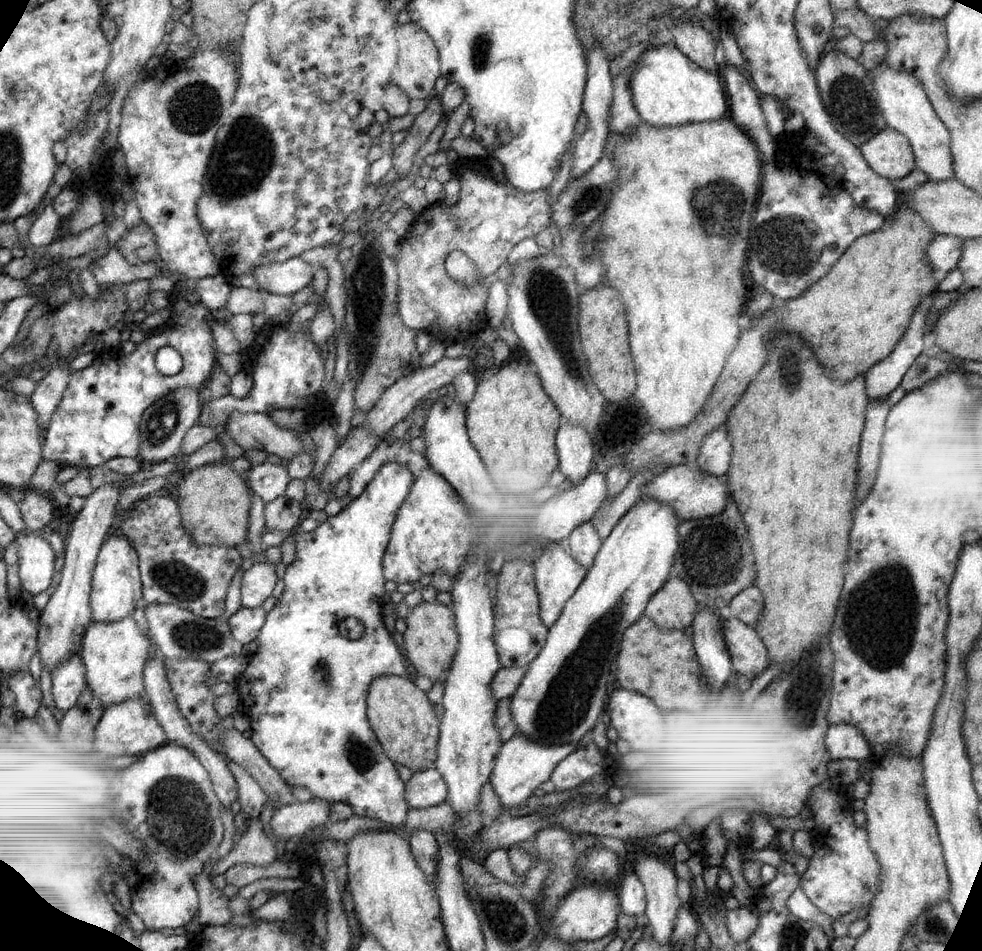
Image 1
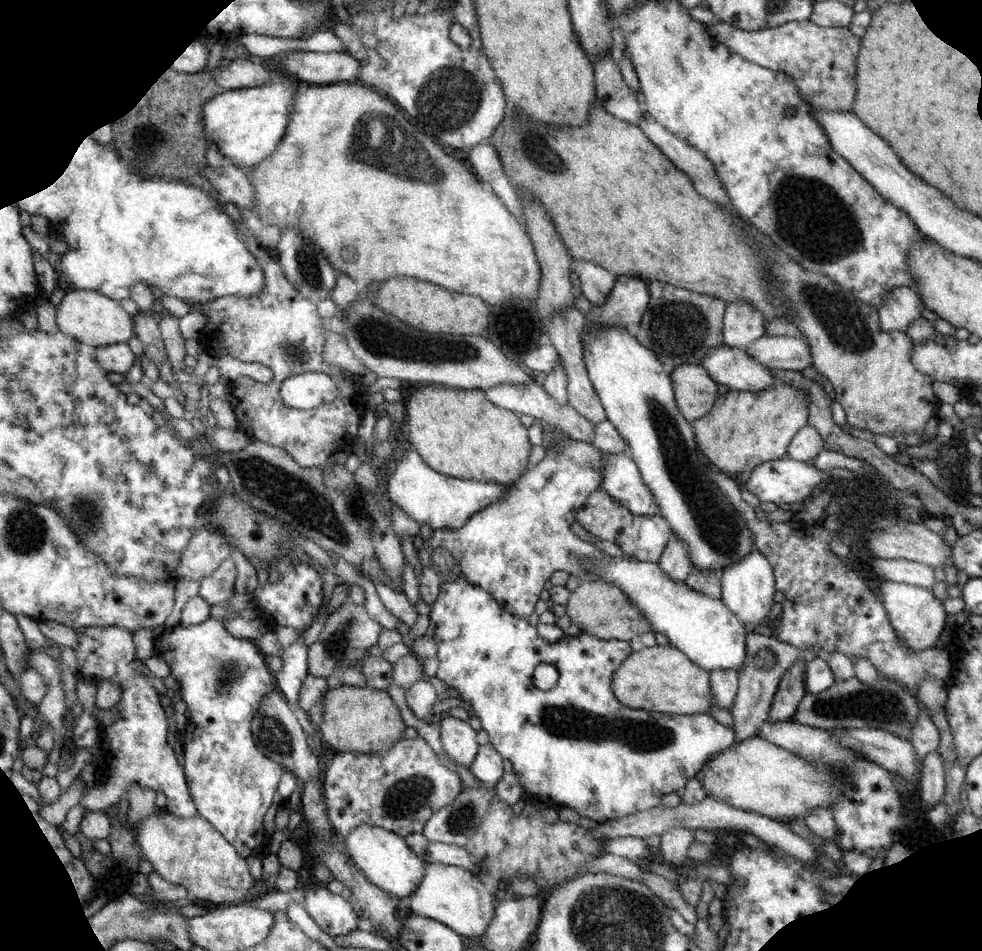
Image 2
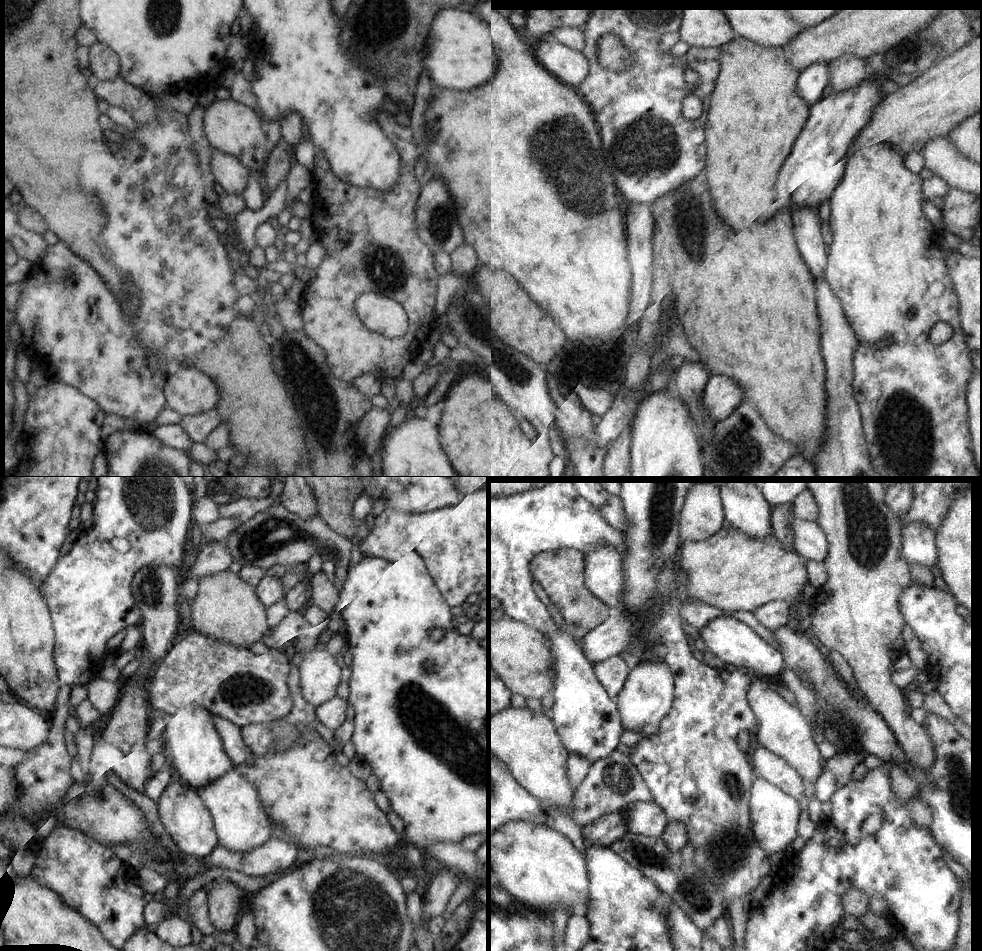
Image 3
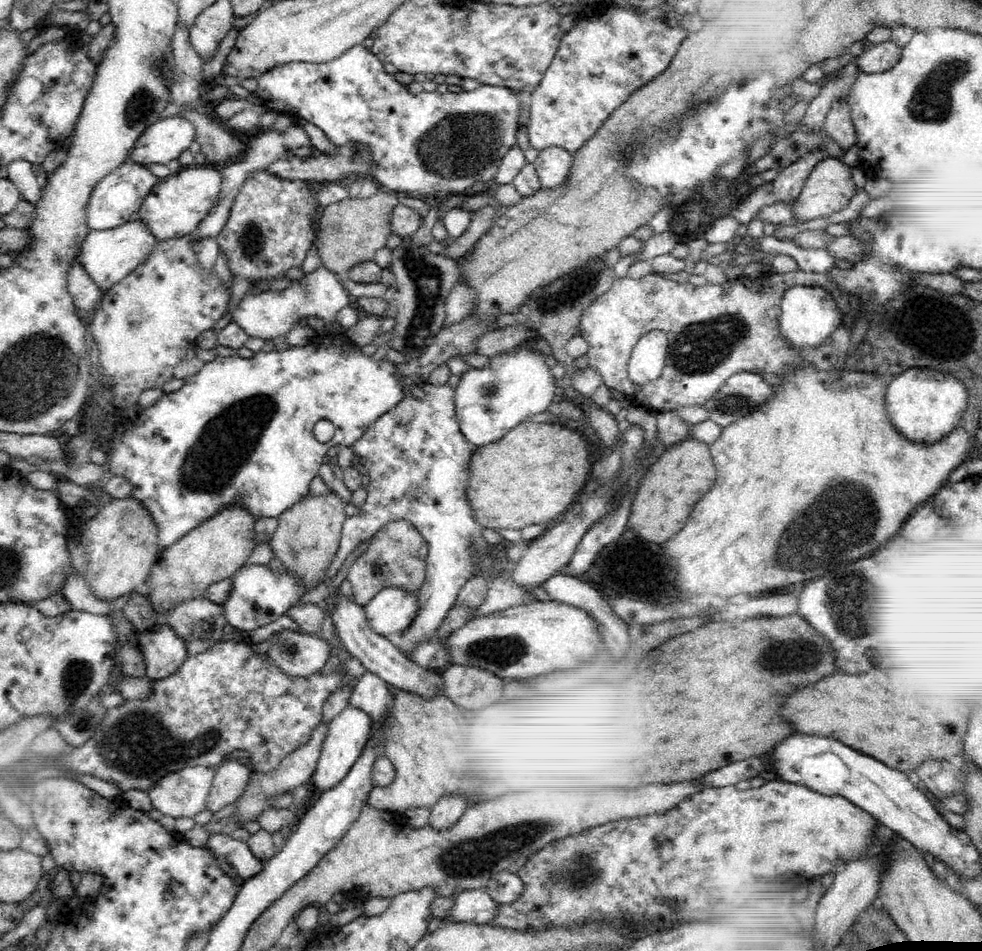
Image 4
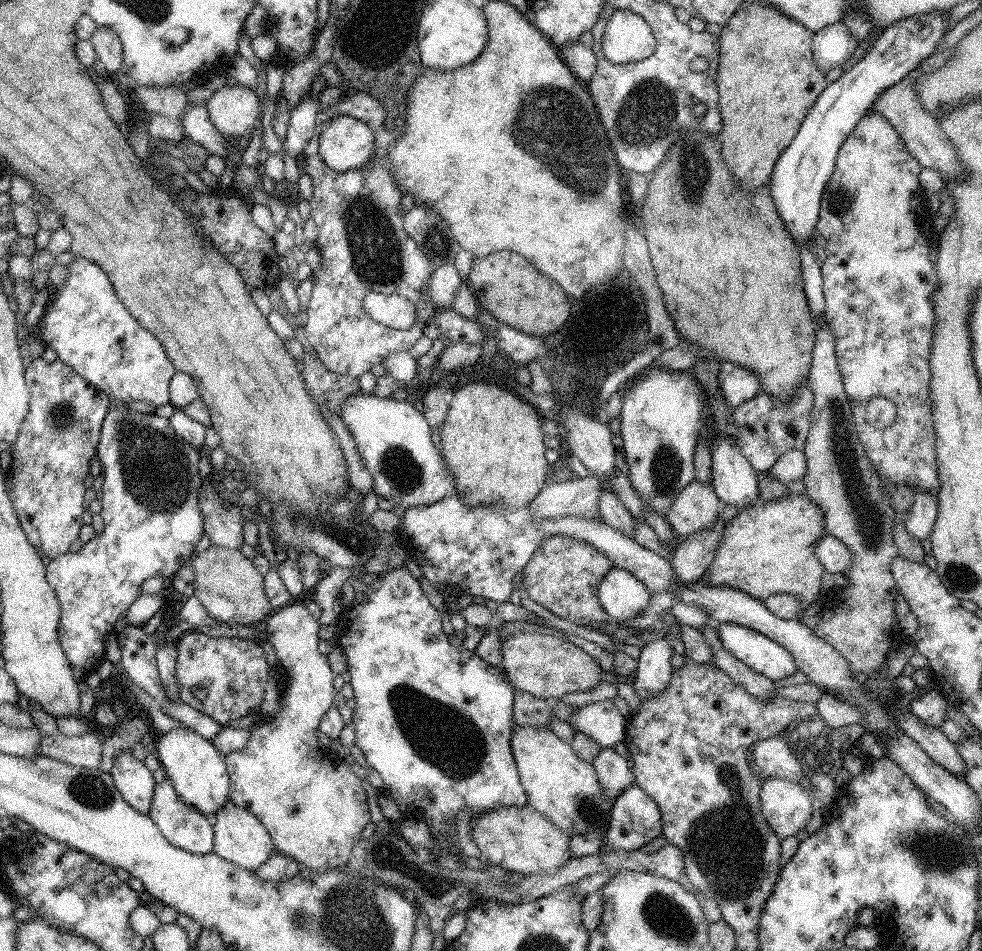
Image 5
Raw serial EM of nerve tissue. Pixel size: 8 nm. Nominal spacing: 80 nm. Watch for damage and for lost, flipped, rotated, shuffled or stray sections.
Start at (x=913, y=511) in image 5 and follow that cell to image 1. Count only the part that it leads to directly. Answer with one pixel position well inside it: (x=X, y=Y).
(x=843, y=741)

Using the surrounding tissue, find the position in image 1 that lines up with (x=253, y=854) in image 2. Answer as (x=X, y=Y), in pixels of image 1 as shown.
(x=44, y=475)

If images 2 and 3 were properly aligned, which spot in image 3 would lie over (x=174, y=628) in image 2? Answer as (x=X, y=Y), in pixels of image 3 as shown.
(x=138, y=438)

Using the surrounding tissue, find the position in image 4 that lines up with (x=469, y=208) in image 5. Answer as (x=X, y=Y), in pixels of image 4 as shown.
(x=756, y=431)

